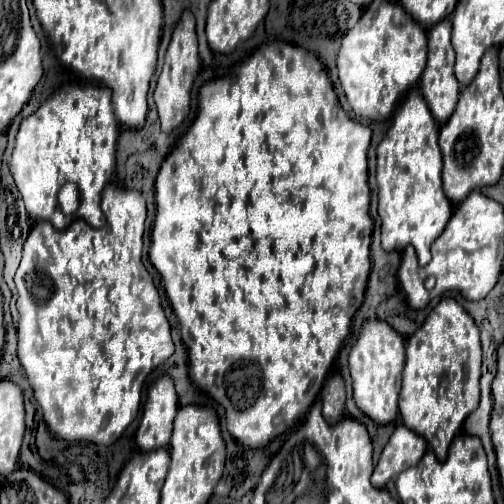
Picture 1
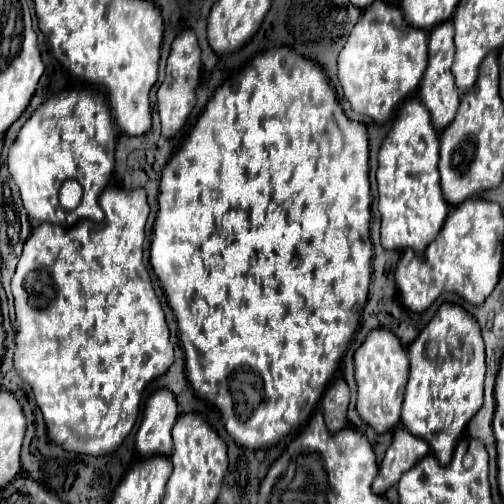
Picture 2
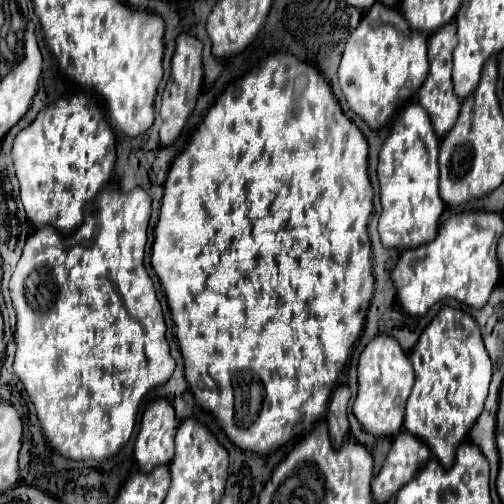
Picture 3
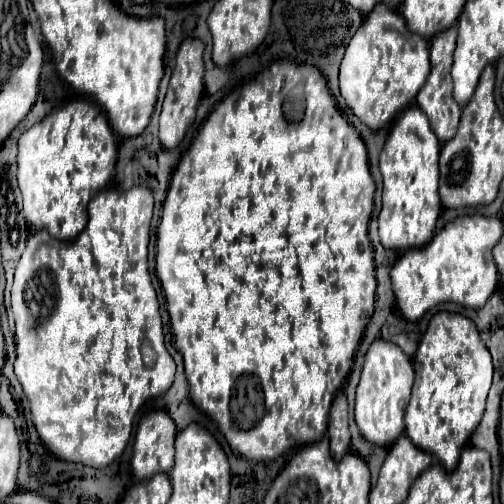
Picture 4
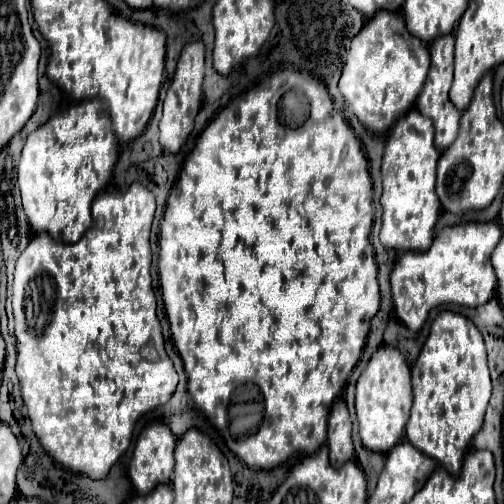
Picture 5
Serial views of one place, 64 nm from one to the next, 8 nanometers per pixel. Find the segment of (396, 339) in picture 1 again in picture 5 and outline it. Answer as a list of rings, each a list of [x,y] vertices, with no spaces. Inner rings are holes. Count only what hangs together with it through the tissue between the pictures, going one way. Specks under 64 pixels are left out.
[[[378,348],[356,384],[356,416],[362,444],[372,452],[388,454],[404,438],[404,426],[410,416],[410,406],[412,384],[408,362],[396,348]]]

